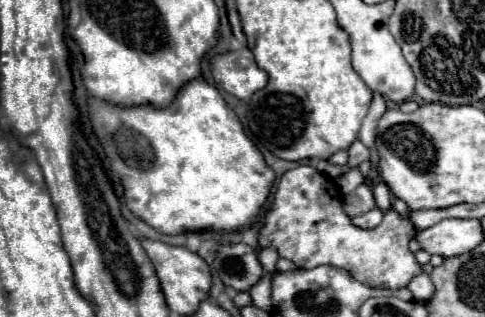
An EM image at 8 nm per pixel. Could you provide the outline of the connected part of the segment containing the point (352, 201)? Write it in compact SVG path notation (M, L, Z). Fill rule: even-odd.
M359 185L353 193L343 197L343 211L349 217L357 217L361 213L367 213L369 209L375 207L375 199L373 199L373 191L369 185Z

